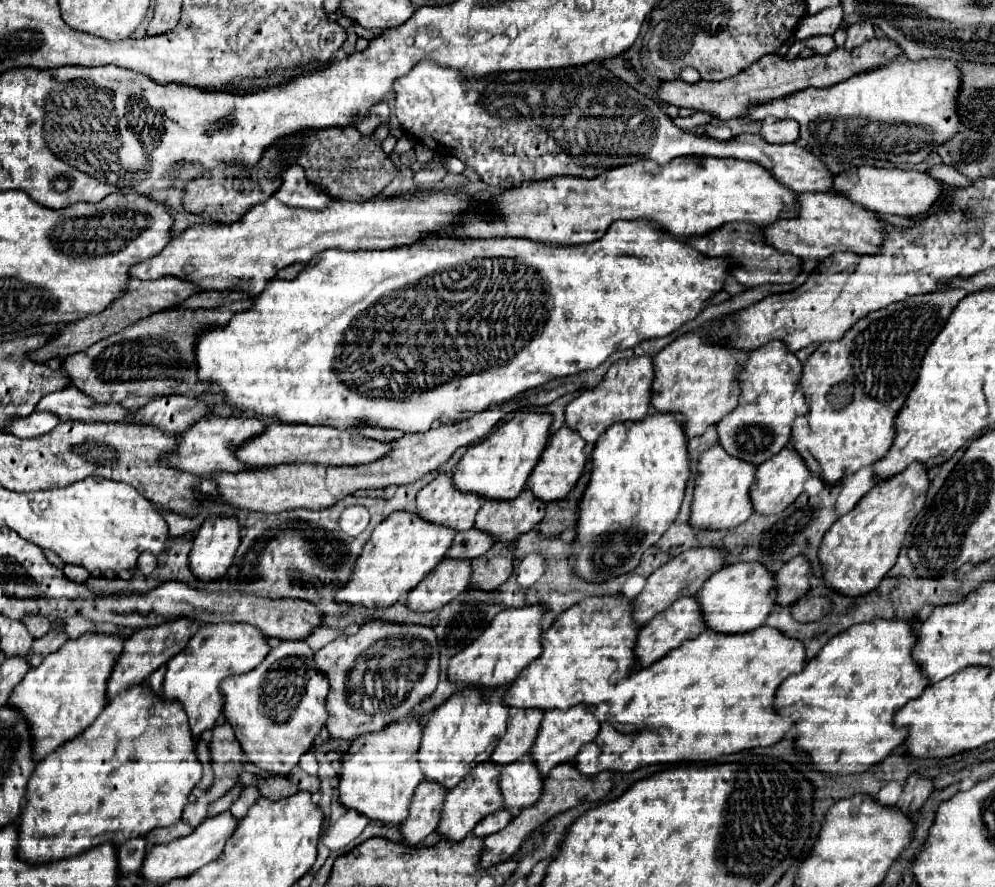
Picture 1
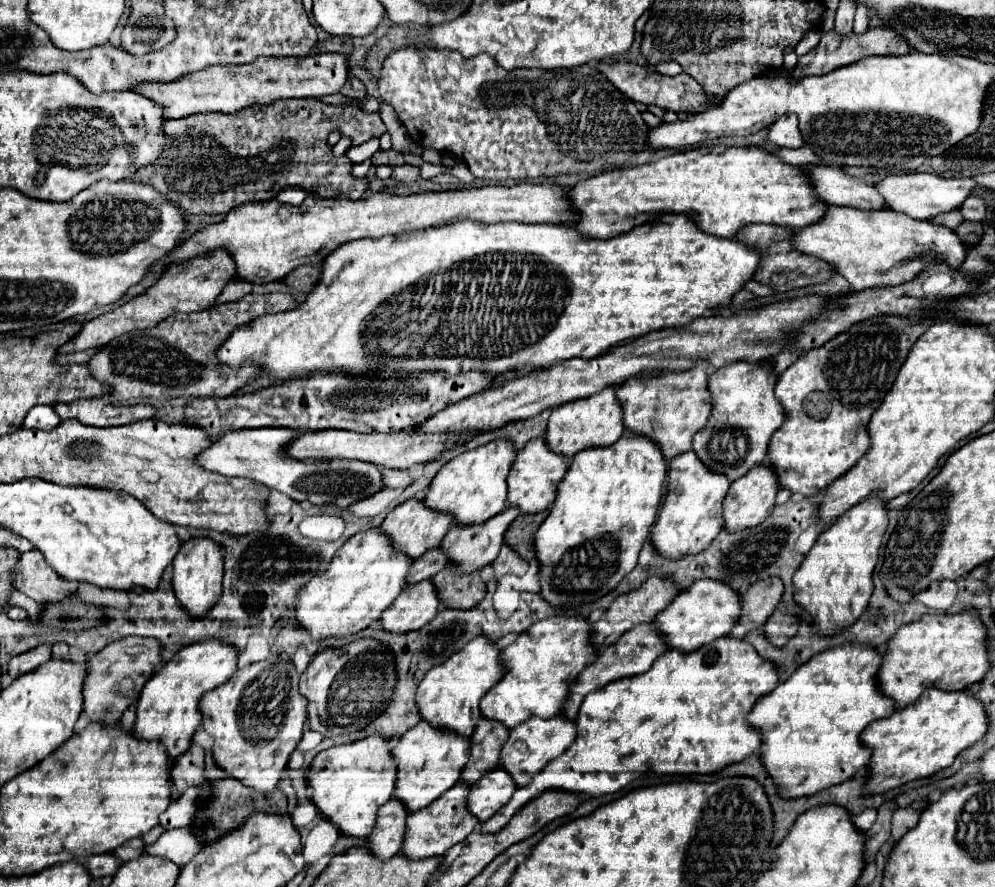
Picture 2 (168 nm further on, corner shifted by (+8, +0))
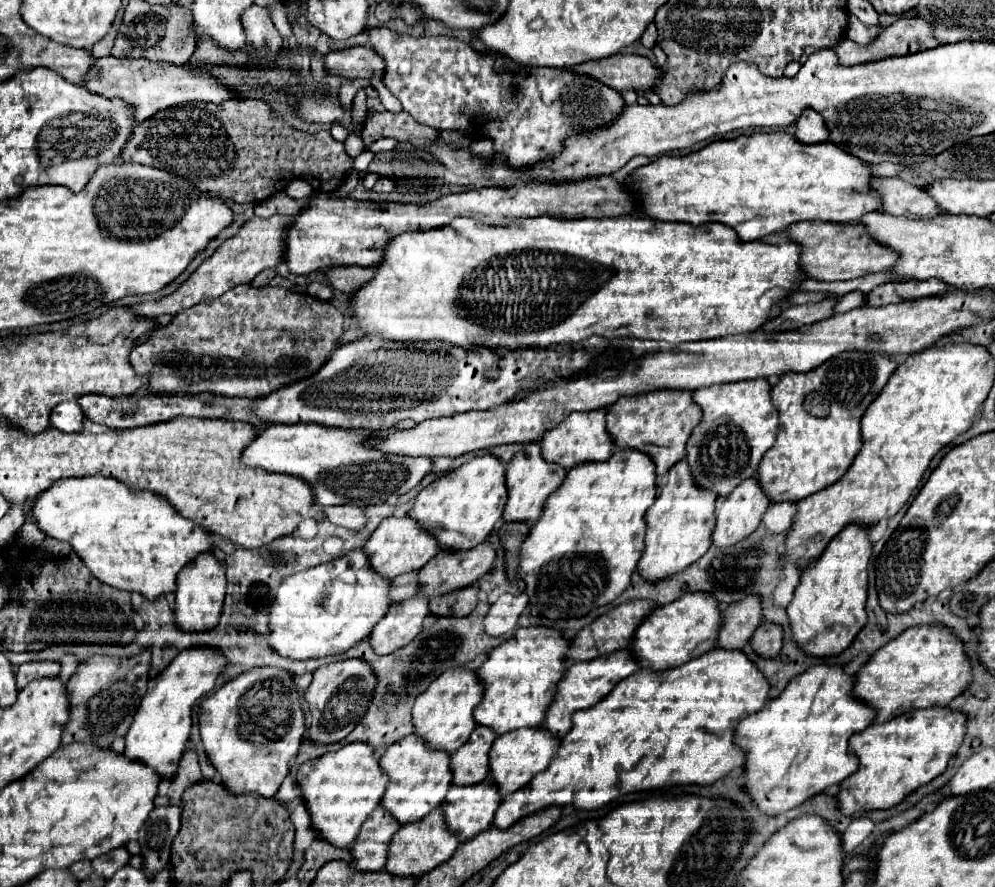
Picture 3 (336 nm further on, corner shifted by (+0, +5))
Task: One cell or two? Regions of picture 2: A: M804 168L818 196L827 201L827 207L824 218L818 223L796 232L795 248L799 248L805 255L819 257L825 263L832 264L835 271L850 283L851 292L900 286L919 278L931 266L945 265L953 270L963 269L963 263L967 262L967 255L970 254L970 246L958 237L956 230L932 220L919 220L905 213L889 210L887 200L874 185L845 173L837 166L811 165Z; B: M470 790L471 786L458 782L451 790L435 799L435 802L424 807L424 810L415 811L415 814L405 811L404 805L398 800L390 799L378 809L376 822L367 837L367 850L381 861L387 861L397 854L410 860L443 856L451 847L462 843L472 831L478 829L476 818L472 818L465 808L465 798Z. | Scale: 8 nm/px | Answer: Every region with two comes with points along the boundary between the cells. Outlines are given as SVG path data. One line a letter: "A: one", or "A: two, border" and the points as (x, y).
A: two, border (827, 204), (853, 206), (862, 210), (886, 208)
B: two, border (409, 814), (404, 819), (399, 853)

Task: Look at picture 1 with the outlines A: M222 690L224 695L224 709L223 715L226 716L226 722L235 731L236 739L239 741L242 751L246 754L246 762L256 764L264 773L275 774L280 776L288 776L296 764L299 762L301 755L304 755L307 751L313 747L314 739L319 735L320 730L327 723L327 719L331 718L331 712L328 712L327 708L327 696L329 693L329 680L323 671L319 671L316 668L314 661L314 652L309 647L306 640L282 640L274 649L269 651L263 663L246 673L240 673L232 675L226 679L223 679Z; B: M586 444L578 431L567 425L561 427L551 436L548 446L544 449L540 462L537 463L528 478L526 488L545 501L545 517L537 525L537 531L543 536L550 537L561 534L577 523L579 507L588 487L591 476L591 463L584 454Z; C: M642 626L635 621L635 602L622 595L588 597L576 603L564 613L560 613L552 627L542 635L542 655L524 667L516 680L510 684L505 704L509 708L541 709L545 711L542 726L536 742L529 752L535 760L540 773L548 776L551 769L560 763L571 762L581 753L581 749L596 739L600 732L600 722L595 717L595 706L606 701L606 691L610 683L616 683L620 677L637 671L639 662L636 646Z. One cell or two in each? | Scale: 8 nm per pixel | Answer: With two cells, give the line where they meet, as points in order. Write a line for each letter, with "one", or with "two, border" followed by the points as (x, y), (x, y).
A: one
B: two, border (587, 461), (580, 478), (572, 488), (562, 498), (549, 500), (546, 503)
C: two, border (594, 706), (592, 704), (585, 705), (580, 703), (567, 709), (554, 707), (545, 712)

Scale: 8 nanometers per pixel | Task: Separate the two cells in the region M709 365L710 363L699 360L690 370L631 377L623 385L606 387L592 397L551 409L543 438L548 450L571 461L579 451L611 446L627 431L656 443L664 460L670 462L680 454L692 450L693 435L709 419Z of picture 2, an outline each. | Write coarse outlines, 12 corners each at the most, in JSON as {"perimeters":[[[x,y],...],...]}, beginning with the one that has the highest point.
{"perimeters":[[[709,365],[627,379],[625,430],[667,462],[711,412]],[[616,388],[551,409],[543,438],[571,461],[626,431]]]}

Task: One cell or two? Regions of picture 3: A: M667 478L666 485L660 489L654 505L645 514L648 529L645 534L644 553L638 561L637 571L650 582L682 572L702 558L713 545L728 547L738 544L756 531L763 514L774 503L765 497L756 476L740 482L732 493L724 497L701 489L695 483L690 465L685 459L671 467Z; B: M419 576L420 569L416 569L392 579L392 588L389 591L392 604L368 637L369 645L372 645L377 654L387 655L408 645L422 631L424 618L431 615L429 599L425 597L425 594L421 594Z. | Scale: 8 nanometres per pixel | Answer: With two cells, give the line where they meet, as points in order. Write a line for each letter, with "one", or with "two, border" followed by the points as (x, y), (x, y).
A: two, border (718, 497), (715, 500), (715, 527), (711, 533), (713, 544)
B: two, border (420, 593), (416, 593), (402, 602), (392, 604)

